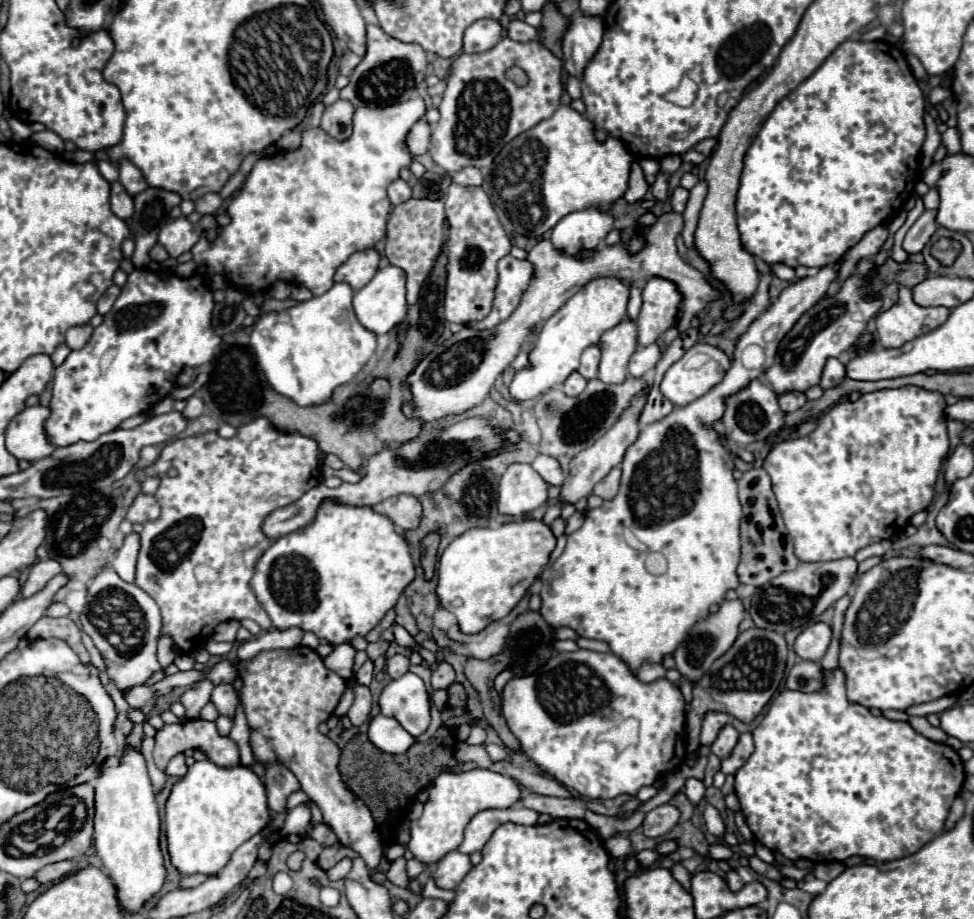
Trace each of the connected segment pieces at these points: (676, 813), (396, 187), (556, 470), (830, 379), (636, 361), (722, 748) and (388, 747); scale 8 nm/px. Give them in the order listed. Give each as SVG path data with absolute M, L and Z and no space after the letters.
M662 804L662 806L656 806L654 810L646 812L644 822L642 822L642 830L646 836L658 838L658 836L668 834L674 828L674 824L678 822L678 818L680 818L680 810L676 806Z
M402 178L394 180L394 182L388 186L388 198L390 198L390 202L392 202L394 206L406 202L410 196L412 196L412 190L410 190L410 186L408 186Z
M538 456L532 462L532 468L552 486L560 486L564 482L564 472L562 472L558 460L554 460L552 456Z
M830 358L824 366L824 374L822 374L822 388L834 388L836 384L840 384L846 376L846 370L844 370L844 364L838 360L838 358Z
M650 344L646 348L638 348L634 352L634 356L630 358L630 364L628 364L630 376L640 378L644 372L648 372L650 368L654 368L660 358L662 358L662 352L660 352L658 344Z
M726 724L726 726L718 732L716 740L714 740L714 742L712 742L712 746L710 746L712 754L716 754L718 758L726 758L726 756L732 752L732 748L736 746L738 736L740 736L740 734L738 734L738 730L736 730L734 726Z
M378 714L372 722L370 722L370 730L368 730L368 738L372 740L372 744L376 744L382 752L390 752L390 754L402 754L406 752L416 738L406 732L398 720L388 718L384 714Z

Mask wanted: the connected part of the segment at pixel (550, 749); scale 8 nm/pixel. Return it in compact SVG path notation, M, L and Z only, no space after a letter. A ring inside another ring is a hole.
M560 652L536 674L514 676L502 694L502 714L518 738L522 752L582 798L634 796L642 786L654 784L660 774L672 772L686 758L686 716L680 690L666 678L650 684L640 682L612 652ZM626 718L640 722L640 742L636 748L626 748L624 754L612 758L610 748L598 744L596 736Z

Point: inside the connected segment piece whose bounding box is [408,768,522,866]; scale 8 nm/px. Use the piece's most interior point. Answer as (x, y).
(454, 798)

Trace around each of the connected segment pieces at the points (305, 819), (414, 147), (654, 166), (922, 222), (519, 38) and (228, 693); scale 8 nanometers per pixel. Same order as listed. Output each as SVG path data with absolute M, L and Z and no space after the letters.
M298 804L294 810L288 812L280 834L282 834L284 838L286 838L286 834L288 834L288 840L290 840L290 842L298 842L298 840L304 836L308 824L310 824L310 808L308 808L306 804Z
M422 118L418 120L412 130L406 136L406 144L412 156L422 156L428 152L428 142L430 142L430 126L428 122Z
M642 158L642 160L640 160L640 166L642 166L642 170L644 170L646 182L652 184L654 178L656 178L656 174L660 172L660 162L658 162L656 158Z
M924 210L924 214L912 224L912 228L906 232L906 238L902 242L902 248L908 254L918 254L938 228L936 224L936 210Z
M512 20L506 28L506 36L510 40L516 40L516 42L530 42L530 40L538 38L538 32L536 32L536 28L528 26L522 20Z
M218 684L218 686L214 686L212 702L216 704L220 714L234 716L234 710L238 706L238 694L236 694L232 684Z

